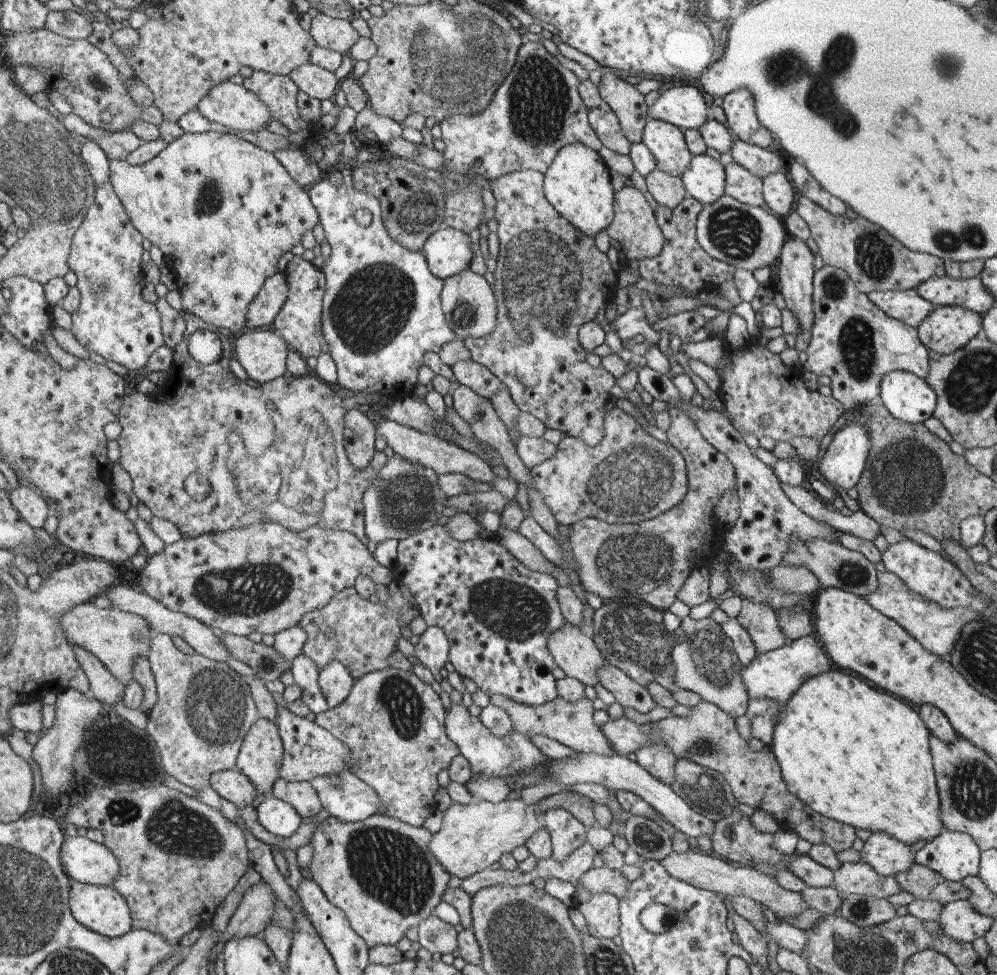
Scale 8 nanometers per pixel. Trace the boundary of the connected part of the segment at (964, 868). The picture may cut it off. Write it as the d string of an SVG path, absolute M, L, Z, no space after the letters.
M943 829L915 853L915 862L939 872L949 881L962 881L979 873L981 852L969 834Z

